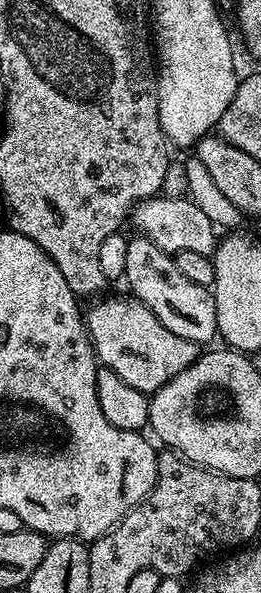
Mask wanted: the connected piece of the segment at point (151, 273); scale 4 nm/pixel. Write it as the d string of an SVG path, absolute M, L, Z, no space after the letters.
M143 237L128 239L126 249L126 269L124 270L123 282L133 296L141 299L170 329L170 333L178 333L178 337L186 337L186 341L194 341L201 345L208 345L212 338L217 338L216 313L213 292L202 285L194 285L182 269L178 269L175 258L168 255L154 241Z

